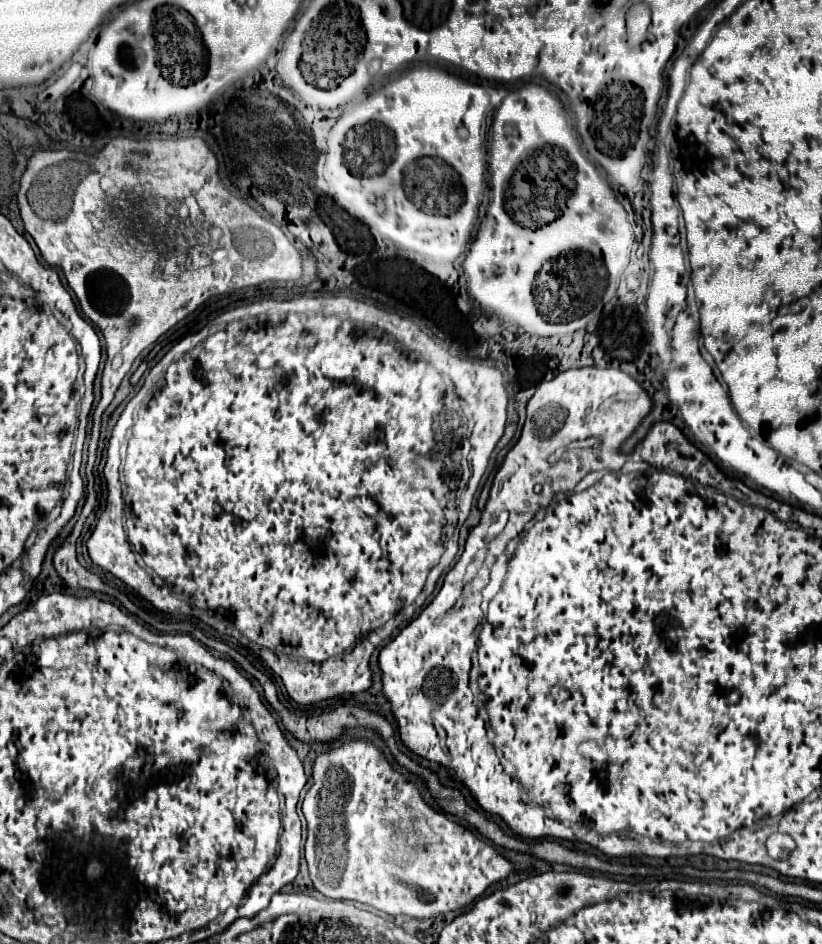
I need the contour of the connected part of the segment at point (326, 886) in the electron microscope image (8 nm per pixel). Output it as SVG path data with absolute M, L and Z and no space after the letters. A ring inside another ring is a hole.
M339 737L329 751L317 755L313 763L313 783L303 801L303 815L309 825L305 859L313 887L325 897L333 897L328 898L328 903L351 903L357 909L393 921L397 927L401 927L398 917L429 919L463 909L475 897L483 895L489 885L507 879L515 869L513 861L501 855L493 845L483 843L467 827L427 805L415 781L395 771L385 755L371 741L361 737Z

